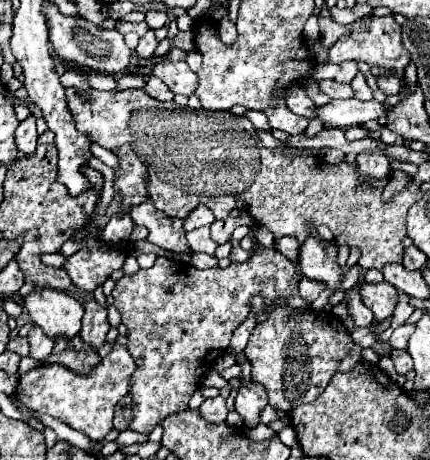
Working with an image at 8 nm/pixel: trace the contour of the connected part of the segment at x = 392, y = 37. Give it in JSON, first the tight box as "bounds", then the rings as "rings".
{"bounds":[328,16,410,96],"rings":[[[382,16],[382,18],[368,18],[368,20],[356,21],[352,26],[348,36],[342,36],[330,50],[328,50],[328,62],[330,64],[340,64],[344,60],[356,60],[356,62],[366,62],[372,68],[384,70],[376,72],[378,88],[386,96],[396,96],[400,94],[404,86],[404,72],[410,64],[408,52],[404,52],[404,46],[400,44],[400,24],[392,16]]]}

